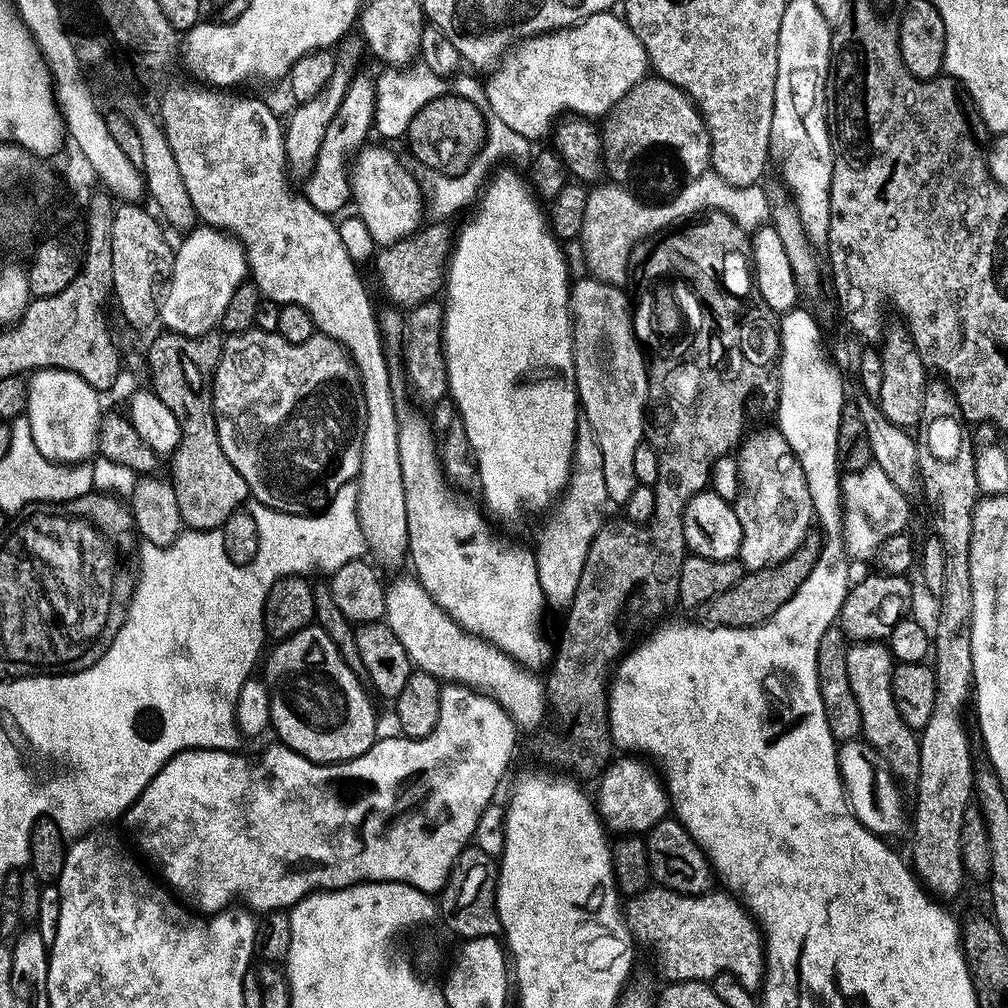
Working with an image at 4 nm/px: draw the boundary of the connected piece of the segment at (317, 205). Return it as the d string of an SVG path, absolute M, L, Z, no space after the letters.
M353 79L348 86L346 98L342 98L342 106L338 114L326 126L326 138L322 138L322 146L316 155L316 165L303 181L303 195L307 196L314 210L322 210L329 214L337 214L352 200L351 182L349 180L350 161L358 150L364 148L376 119L376 86L371 79Z

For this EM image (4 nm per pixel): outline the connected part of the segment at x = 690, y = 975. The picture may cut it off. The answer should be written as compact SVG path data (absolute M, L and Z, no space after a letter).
M651 886L627 901L628 929L641 945L652 947L665 981L711 982L729 972L746 986L746 990L759 993L766 977L764 933L755 916L737 897L724 890L716 891L709 890L703 896L684 896L669 888Z

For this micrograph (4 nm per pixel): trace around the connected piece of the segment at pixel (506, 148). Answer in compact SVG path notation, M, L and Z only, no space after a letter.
M474 78L470 82L470 89L465 89L464 95L467 100L473 102L478 110L485 115L485 141L479 150L479 154L472 160L471 165L460 175L442 175L438 171L425 169L420 178L428 187L428 195L424 204L424 216L431 223L439 223L447 220L452 214L469 206L477 199L479 192L483 189L487 178L491 175L490 170L502 160L514 160L527 163L534 152L533 143L516 130L511 130L506 122L502 122L497 115L492 114L490 100L486 96L486 88L483 79Z

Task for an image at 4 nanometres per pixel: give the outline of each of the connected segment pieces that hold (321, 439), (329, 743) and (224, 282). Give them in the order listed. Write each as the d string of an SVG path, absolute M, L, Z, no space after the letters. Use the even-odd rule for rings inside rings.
M252 326L247 331L236 335L229 335L224 349L220 352L220 360L215 361L212 379L212 409L216 415L216 429L218 442L222 442L222 450L230 462L234 462L234 470L242 474L246 482L251 499L256 504L265 504L276 512L291 512L293 514L316 514L328 507L338 494L342 486L353 483L360 475L362 462L362 448L364 446L364 431L366 430L366 406L364 405L364 387L360 381L360 371L352 361L344 345L329 336L314 335L306 342L286 342L277 332L263 332L262 329ZM272 400L256 416L256 403L264 404Z
M307 626L281 639L276 646L277 648L269 654L268 661L266 661L266 656L263 664L265 663L264 672L268 675L266 683L272 693L271 727L274 732L276 728L277 734L280 735L277 736L279 743L294 749L315 764L341 764L366 754L366 750L370 750L370 746L378 739L376 724L372 721L376 716L375 710L372 709L373 697L370 695L369 689L362 683L361 677L356 676L354 670L350 670L350 666L346 666L338 646L328 637L326 630L322 630L319 626ZM312 664L316 664L316 666L324 664L324 668L334 674L306 672L308 666L312 666ZM300 676L314 676L318 680L322 680L322 676L338 676L340 680L346 682L346 688L350 688L348 690L350 702L342 704L342 706L348 706L348 718L344 724L332 724L330 734L316 734L306 726L306 720L310 722L312 706L308 700L308 684L304 684L304 688L300 688L302 686Z
M196 226L185 236L175 249L172 272L158 300L158 320L167 331L203 338L221 323L236 288L249 279L248 255L235 236L219 228Z

